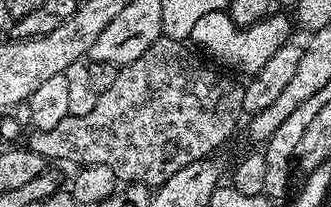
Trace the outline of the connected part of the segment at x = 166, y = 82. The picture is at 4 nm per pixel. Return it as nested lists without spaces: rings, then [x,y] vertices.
[[[160,36],[156,42],[149,44],[149,52],[145,52],[145,56],[141,56],[141,60],[133,60],[133,64],[129,64],[120,69],[117,80],[110,85],[108,91],[100,93],[97,105],[92,109],[92,111],[88,112],[85,116],[73,116],[72,114],[67,114],[65,120],[61,120],[61,124],[56,124],[55,127],[49,128],[48,130],[32,129],[30,131],[31,135],[28,136],[27,142],[25,142],[26,149],[37,152],[45,160],[56,158],[59,162],[76,162],[74,165],[79,168],[92,166],[93,164],[105,164],[109,168],[113,168],[115,177],[120,183],[138,184],[148,188],[157,188],[165,180],[169,180],[169,176],[173,176],[173,172],[181,172],[181,168],[185,168],[189,164],[193,164],[202,158],[214,155],[216,153],[214,150],[234,132],[235,125],[238,124],[239,118],[242,119],[244,117],[243,86],[240,85],[240,83],[235,83],[231,78],[226,78],[226,76],[231,76],[220,72],[214,65],[211,65],[211,67],[206,66],[206,64],[211,65],[204,61],[204,59],[200,57],[200,55],[196,53],[196,51],[192,49],[186,41],[178,38]]]

